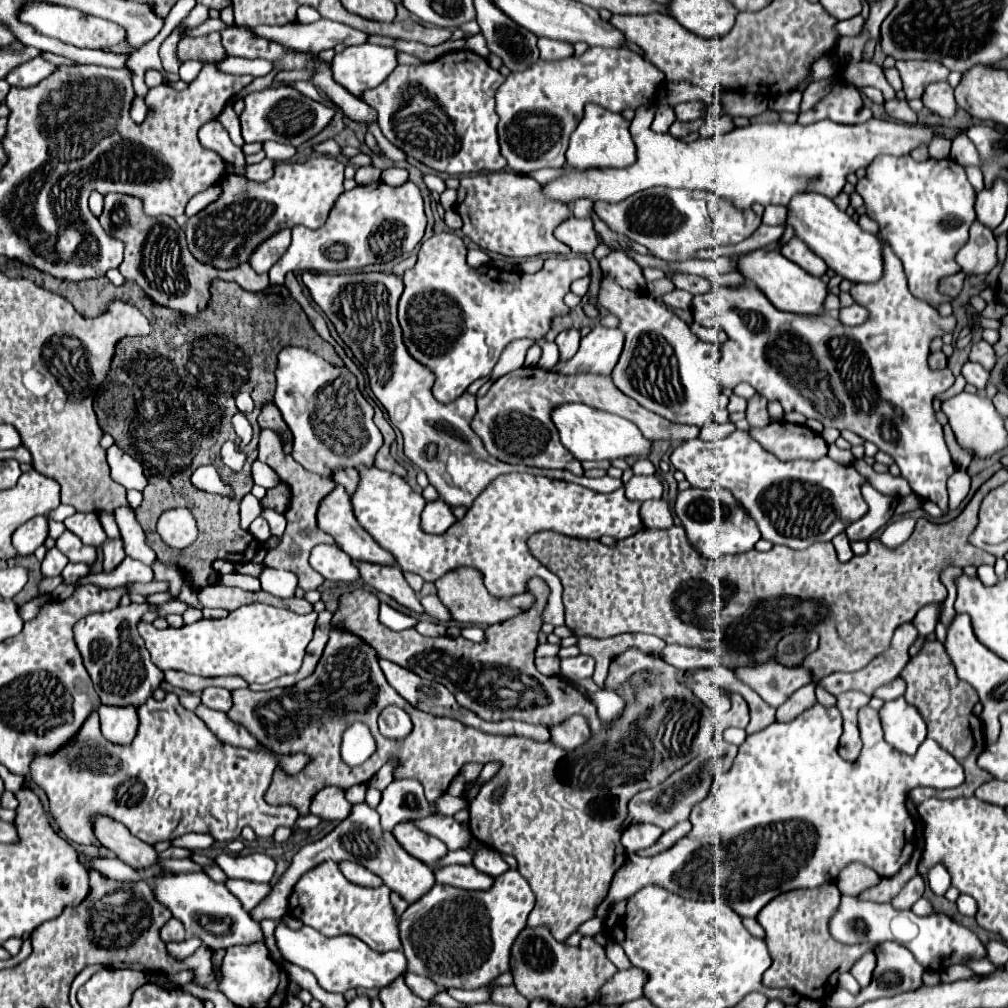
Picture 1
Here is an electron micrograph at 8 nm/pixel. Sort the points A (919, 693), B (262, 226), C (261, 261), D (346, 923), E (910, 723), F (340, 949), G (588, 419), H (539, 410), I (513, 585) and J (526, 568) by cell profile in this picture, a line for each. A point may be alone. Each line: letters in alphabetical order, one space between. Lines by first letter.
A
B
C
D
E
F
G
H
I J

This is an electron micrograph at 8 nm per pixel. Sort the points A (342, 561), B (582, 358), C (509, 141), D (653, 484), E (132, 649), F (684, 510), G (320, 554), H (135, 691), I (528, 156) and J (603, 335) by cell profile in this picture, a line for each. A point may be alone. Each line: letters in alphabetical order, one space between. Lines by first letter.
A G
B J
C I
D
E H
F

